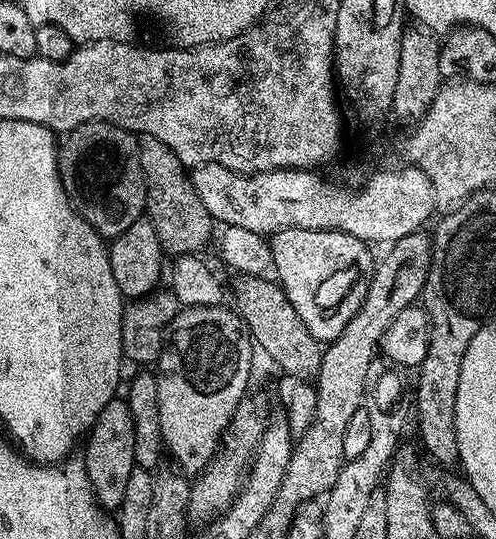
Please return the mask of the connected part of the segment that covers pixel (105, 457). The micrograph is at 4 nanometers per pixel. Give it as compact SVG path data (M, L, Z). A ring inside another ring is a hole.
M114 397L103 409L103 413L99 413L93 426L89 428L84 447L83 462L97 498L97 504L106 509L117 509L123 501L127 479L135 466L135 429L128 402L124 398Z

